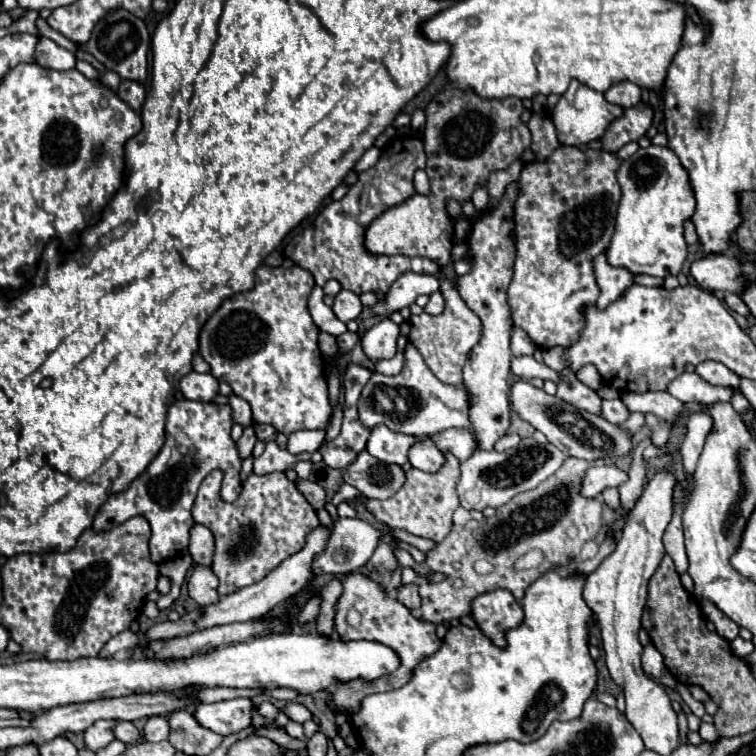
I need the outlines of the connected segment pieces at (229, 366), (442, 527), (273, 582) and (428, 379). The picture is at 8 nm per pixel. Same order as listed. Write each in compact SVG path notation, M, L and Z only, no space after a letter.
M269 267L257 269L255 287L245 293L235 293L207 319L199 335L199 353L211 365L211 375L231 385L233 393L243 397L253 409L255 423L269 423L279 433L291 435L301 429L325 429L333 407L329 401L327 379L323 373L323 357L317 345L319 327L307 311L307 299L315 281L301 267Z
M445 455L445 459L447 463L437 473L411 469L401 491L397 491L393 497L385 501L367 499L367 509L373 513L377 521L383 521L393 529L405 529L413 535L433 539L435 543L443 541L445 535L451 531L453 511L459 507L459 499L455 493L455 485L459 479L459 461L453 455Z
M319 525L313 531L309 531L309 535L307 535L305 545L303 545L301 551L297 551L291 557L287 557L279 567L275 567L275 571L271 571L259 583L253 583L251 587L243 587L243 589L239 589L239 591L235 591L231 595L221 597L219 603L209 605L207 611L205 611L205 615L197 623L197 627L205 629L205 627L227 625L227 623L235 623L235 621L249 621L249 619L255 619L255 617L263 617L275 605L287 601L289 597L295 597L299 591L303 591L317 577L315 571L311 571L311 559L315 559L315 555L319 555L319 551L323 551L323 547L327 547L327 539L331 539L331 527Z
M407 322L401 323L401 335L407 339L403 349L403 371L395 377L373 373L373 377L367 381L359 397L359 417L363 425L375 427L383 423L389 429L405 435L435 435L449 427L471 427L471 421L467 419L467 391L463 391L463 383L459 387L451 387L433 375L427 363L423 363L417 347L409 341Z

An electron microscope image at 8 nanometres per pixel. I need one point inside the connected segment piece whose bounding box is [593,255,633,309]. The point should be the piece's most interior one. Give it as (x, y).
(612, 282)

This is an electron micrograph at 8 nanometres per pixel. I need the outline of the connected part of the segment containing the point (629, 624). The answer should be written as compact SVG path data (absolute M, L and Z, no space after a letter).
M665 467L661 471L655 473L653 481L647 483L641 499L637 501L637 505L625 515L625 527L623 527L623 535L617 541L615 551L587 577L585 589L583 589L583 599L585 603L593 609L597 623L601 627L601 641L603 641L603 649L605 649L605 661L609 667L609 673L613 677L613 681L617 685L623 687L625 691L625 715L631 721L631 725L637 729L637 733L643 737L643 743L647 749L659 753L659 755L669 755L677 745L679 745L679 731L677 731L677 713L671 709L671 699L667 697L665 689L655 683L653 679L649 679L643 669L641 669L641 643L639 643L639 629L641 629L641 613L647 601L647 583L651 579L651 575L655 573L657 565L661 563L663 555L665 555L665 547L663 547L663 533L673 517L673 487L675 487L677 479L675 479L675 471L673 467Z

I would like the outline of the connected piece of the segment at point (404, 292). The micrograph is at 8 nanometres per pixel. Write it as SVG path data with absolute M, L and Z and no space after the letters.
M405 273L401 275L387 295L383 295L373 307L373 315L391 315L393 311L401 311L403 307L409 307L415 303L419 295L431 295L439 291L439 279L435 275L415 275L415 273Z

